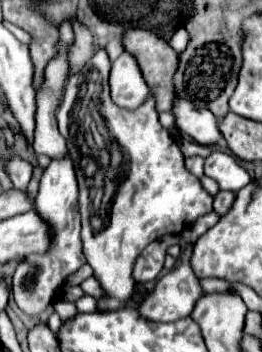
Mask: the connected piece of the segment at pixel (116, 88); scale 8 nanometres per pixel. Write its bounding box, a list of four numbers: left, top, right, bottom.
[109,53,149,109]

